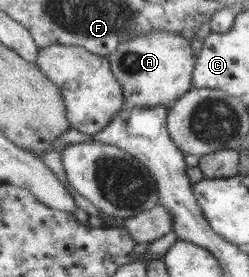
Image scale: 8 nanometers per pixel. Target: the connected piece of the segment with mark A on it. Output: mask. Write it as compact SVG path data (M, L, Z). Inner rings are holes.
M152 29L141 33L135 39L121 41L113 53L106 56L113 77L121 86L124 106L153 108L157 105L170 106L189 88L194 66L193 51L190 43L181 35L168 31Z

